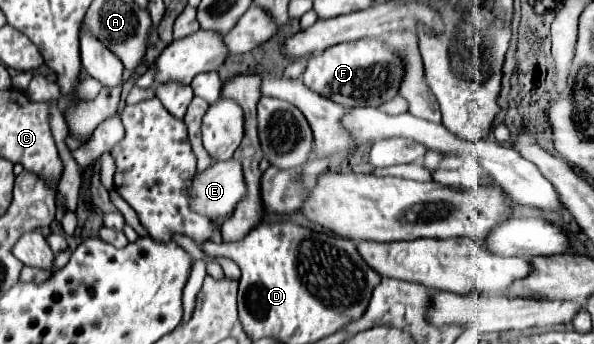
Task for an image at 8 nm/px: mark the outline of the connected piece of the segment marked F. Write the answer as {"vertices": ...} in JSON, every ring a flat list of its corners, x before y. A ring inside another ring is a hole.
{"vertices":[[359,39,349,43,339,43,329,47,327,51,313,53,307,61,307,67,303,71,303,85,311,91,343,105,343,107,379,107,381,103,393,99,397,95,397,85,401,83,403,75,403,63,401,59,379,39]]}

